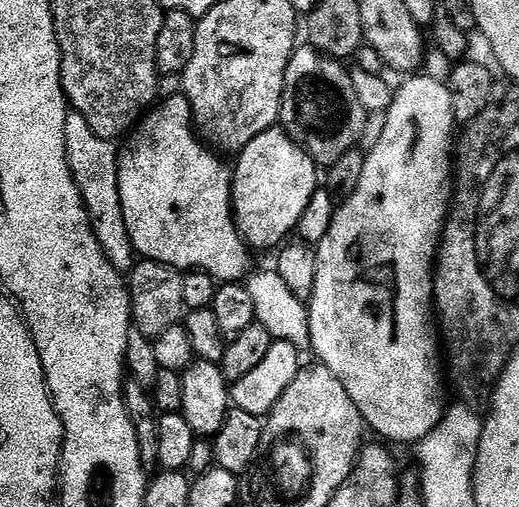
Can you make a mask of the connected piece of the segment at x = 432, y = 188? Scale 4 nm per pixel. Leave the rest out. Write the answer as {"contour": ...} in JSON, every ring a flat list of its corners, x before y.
{"contour":[[410,76,405,79,406,82,402,87,394,90,394,99,390,101,389,110,385,111,386,123,384,124,384,132,381,133,380,140,376,146,366,154,366,163,364,164,364,176,360,176,360,185,356,187,356,192,352,192,352,196,346,202,341,203,334,211,334,219,328,228,328,236,324,236,324,240,317,243,316,253,318,263,316,264,316,284,312,288,312,296,308,300,308,309,310,316,311,342,309,349,314,352,318,358,317,361,334,373,336,380,340,380,340,384,344,384,344,388,348,392,348,396,352,396,352,404,356,404,356,408,360,412,363,423,367,427,370,426,379,434,387,443,390,442,411,442,417,444,422,441,424,436,428,436,428,432,432,432,432,428,436,428,436,424,444,413,444,405,442,406,442,382,444,386,444,366,440,361,440,334,436,329,436,314,434,308,434,272,436,269,436,259,442,241,442,235,446,228,446,219,452,205,452,155,456,150,456,123,454,121,454,113,452,112,452,96,450,95,450,87,445,81,437,82,434,78,418,78,422,76]]}

